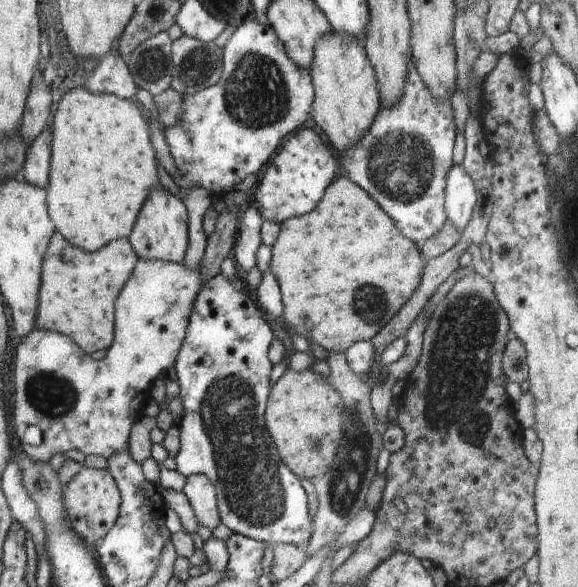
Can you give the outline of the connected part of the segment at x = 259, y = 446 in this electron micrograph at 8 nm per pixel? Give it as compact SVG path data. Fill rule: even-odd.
M218 273L209 280L210 286L206 286L206 290L200 288L197 294L198 302L193 304L194 318L189 318L188 332L186 332L181 344L182 354L177 354L176 364L173 365L175 370L173 377L176 377L179 383L179 397L182 399L184 407L183 417L179 424L180 446L178 454L175 456L175 470L178 470L182 476L187 477L193 476L196 473L202 473L206 475L206 478L210 479L210 482L216 487L221 522L226 524L233 533L243 534L248 536L248 538L261 540L266 542L267 545L272 546L277 544L302 546L302 544L308 544L314 533L314 518L310 517L310 512L308 511L306 492L300 484L301 479L282 462L281 453L277 446L274 446L273 436L270 436L270 431L266 424L264 424L264 408L267 408L266 400L269 400L268 394L272 392L270 390L270 370L272 370L272 364L268 360L268 351L270 342L272 342L272 330L266 324L266 320L262 318L262 314L256 308L256 304L252 302L252 298L248 296L248 292L244 290L244 282L238 280L238 276L233 280L229 280L228 277Z

